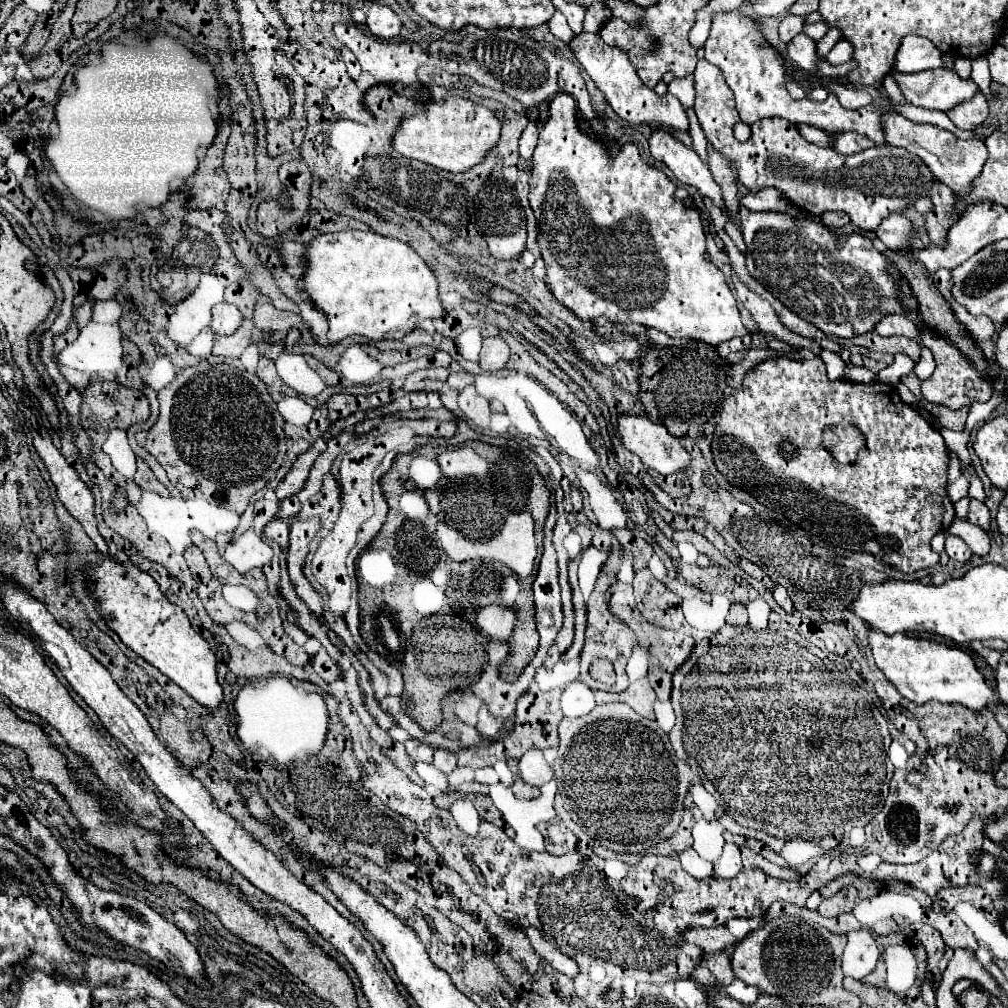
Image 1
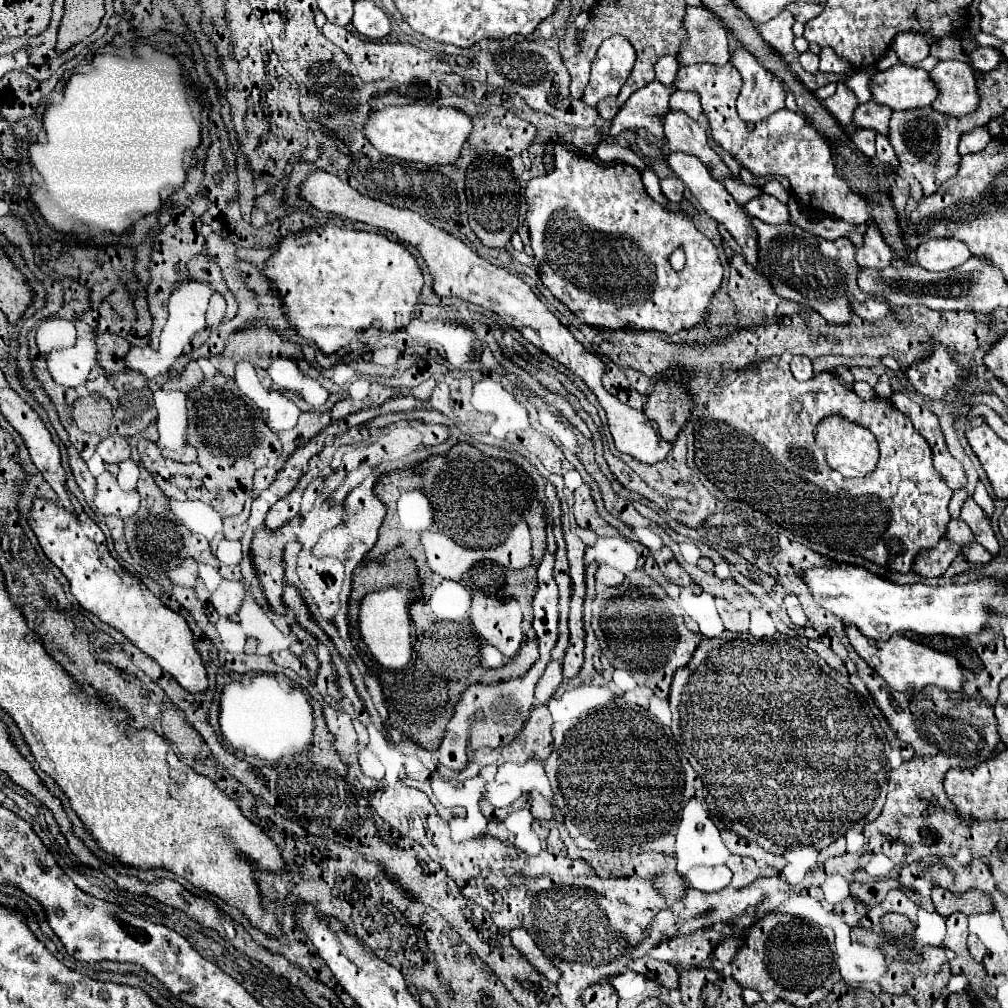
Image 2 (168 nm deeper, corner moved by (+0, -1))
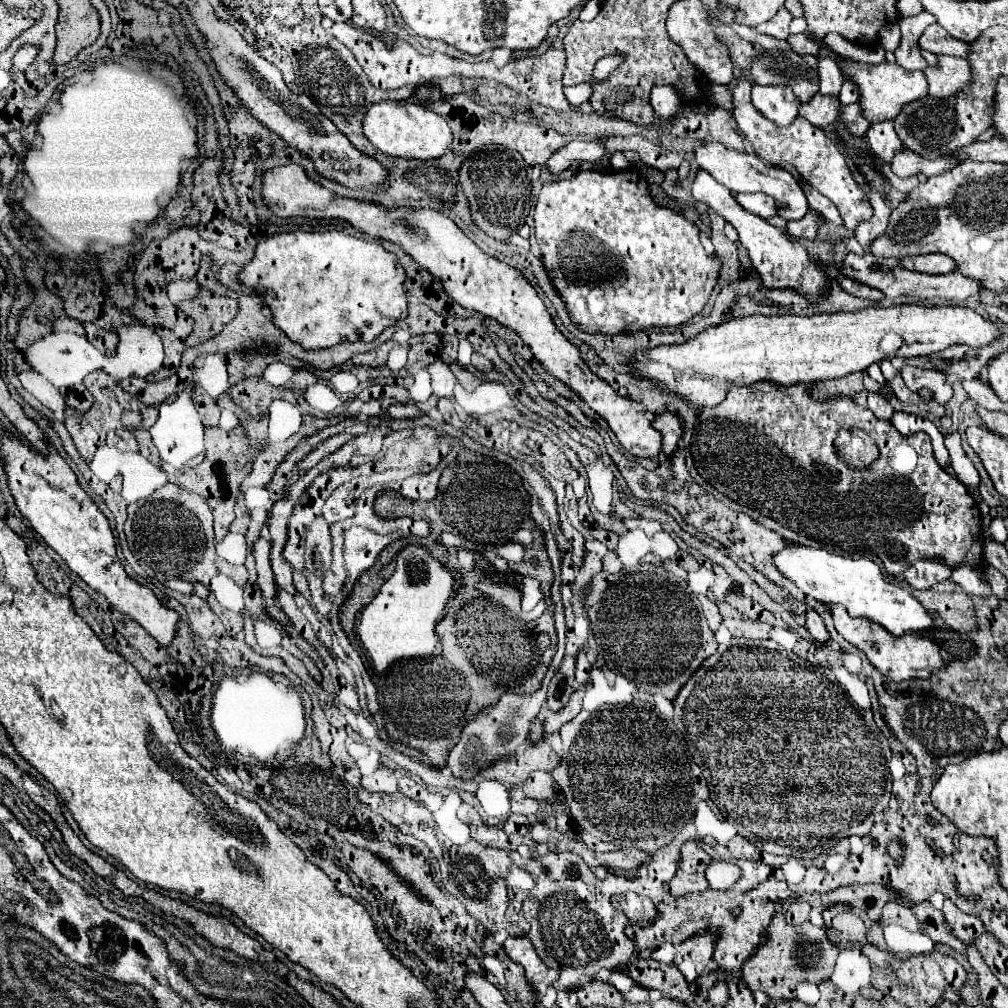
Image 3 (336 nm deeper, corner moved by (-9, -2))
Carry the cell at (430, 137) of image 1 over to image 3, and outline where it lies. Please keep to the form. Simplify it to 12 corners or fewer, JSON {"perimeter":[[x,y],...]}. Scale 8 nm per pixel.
{"perimeter":[[372,105],[362,129],[386,155],[427,161],[454,141],[442,115]]}

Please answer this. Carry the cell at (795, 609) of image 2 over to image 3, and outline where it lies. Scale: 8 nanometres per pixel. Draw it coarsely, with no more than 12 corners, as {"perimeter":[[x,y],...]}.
{"perimeter":[[814,609],[806,611],[806,629],[824,643],[830,639],[820,615]]}

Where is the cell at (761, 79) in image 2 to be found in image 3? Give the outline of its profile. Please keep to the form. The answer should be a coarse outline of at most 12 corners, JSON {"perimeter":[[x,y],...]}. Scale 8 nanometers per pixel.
{"perimeter":[[754,85],[752,103],[778,127],[798,116],[790,87]]}

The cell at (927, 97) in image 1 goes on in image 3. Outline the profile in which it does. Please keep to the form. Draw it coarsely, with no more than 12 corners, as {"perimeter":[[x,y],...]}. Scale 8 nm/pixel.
{"perimeter":[[850,61],[870,123],[928,97],[926,75],[896,63]]}

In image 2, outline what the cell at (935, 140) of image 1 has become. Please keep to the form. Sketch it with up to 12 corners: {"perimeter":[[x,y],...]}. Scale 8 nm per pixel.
{"perimeter":[[865,102],[855,108],[851,126],[875,126],[887,134],[891,110]]}

